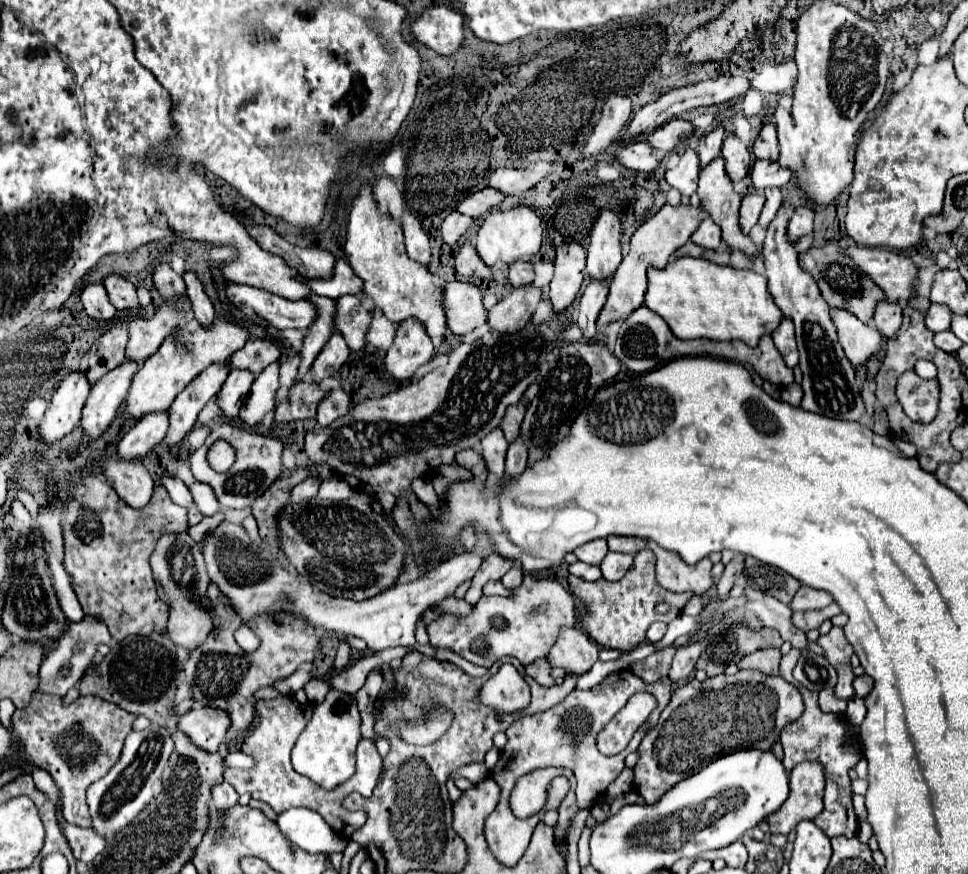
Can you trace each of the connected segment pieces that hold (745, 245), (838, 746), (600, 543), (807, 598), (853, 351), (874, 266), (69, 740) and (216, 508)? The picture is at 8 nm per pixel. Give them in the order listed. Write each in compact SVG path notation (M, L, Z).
M717 157L713 163L709 163L709 167L701 169L697 195L699 195L699 201L701 201L703 211L721 227L721 231L723 231L721 239L723 239L723 243L727 243L727 247L729 247L731 251L743 251L749 259L757 257L757 253L759 253L757 245L751 241L749 235L745 235L745 233L739 229L739 205L741 205L741 195L737 195L737 193L733 191L733 183L727 179L723 157Z
M801 687L799 693L803 695L805 701L805 711L799 719L795 719L793 723L789 723L783 731L781 731L781 745L785 751L783 757L783 765L787 769L787 773L803 763L803 761L817 761L823 765L823 773L825 773L825 809L823 813L819 813L813 821L825 831L827 837L837 837L837 835L845 835L845 837L855 837L857 831L857 815L853 811L851 805L851 779L849 779L849 769L857 765L857 761L861 759L861 755L853 749L853 739L849 739L845 735L845 717L843 715L833 715L833 713L823 713L819 709L817 703L817 691L809 691L807 687Z
M593 539L581 547L577 547L575 555L579 561L583 563L589 563L589 565L599 565L603 561L603 557L607 555L609 547L607 547L607 541L605 539Z
M801 585L801 589L795 593L795 597L791 601L791 609L793 611L811 611L811 609L823 609L829 603L833 603L833 597L829 593Z
M833 309L831 319L837 327L839 343L853 365L863 365L871 355L881 349L883 335L877 329L861 323L853 313Z
M851 247L847 249L861 271L865 271L895 303L907 303L915 291L913 283L917 279L919 267L905 255L897 255L889 249L869 249Z
M33 693L31 703L15 711L13 729L25 747L27 759L49 771L55 779L61 791L61 813L69 823L91 827L85 791L117 763L123 741L133 729L135 719L133 713L127 713L105 699L97 699L95 695L79 697L71 705L63 705L63 697L59 695Z
M192 484L188 487L201 513L215 515L221 511L221 505L217 503L217 499L210 488L201 488L200 484Z

